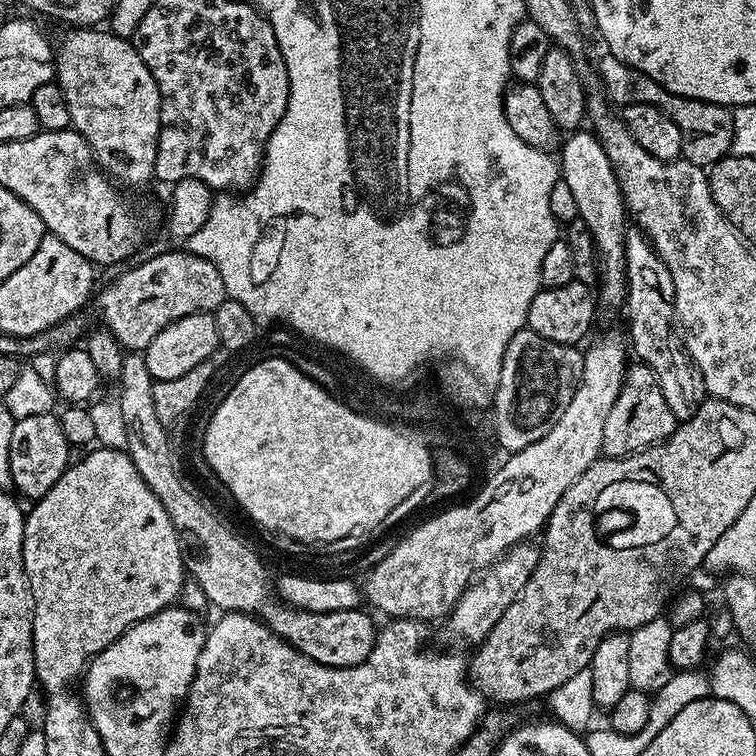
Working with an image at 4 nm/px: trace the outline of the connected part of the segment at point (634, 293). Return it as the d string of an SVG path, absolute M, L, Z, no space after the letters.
M635 226L629 227L624 238L624 276L628 280L628 295L624 297L623 307L628 308L626 336L630 341L631 351L634 356L636 351L635 359L652 369L658 378L662 398L666 398L666 406L670 406L677 421L688 420L696 413L696 408L701 402L702 385L682 343L681 333L674 323L674 278L670 278L666 262L658 258L647 236Z

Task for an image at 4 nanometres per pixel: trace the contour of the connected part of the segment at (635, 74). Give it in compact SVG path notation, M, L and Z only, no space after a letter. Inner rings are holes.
M604 54L600 60L600 84L603 95L613 105L649 104L665 112L670 118L670 122L674 122L674 126L678 126L678 134L682 134L680 155L691 164L697 164L698 167L707 169L709 166L717 164L723 156L731 153L734 138L734 118L731 107L705 100L691 100L685 96L668 92L658 82L654 82L654 78L642 74L642 70L622 62L611 54Z

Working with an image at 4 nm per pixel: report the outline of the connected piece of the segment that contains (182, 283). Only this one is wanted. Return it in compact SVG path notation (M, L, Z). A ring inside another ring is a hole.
M187 250L160 252L135 264L128 266L133 268L125 267L125 272L101 292L99 289L94 300L108 323L105 324L107 331L112 332L120 347L128 352L143 353L170 322L178 322L178 318L186 318L186 314L213 312L226 299L222 274L218 274L214 262L206 262L206 258Z

